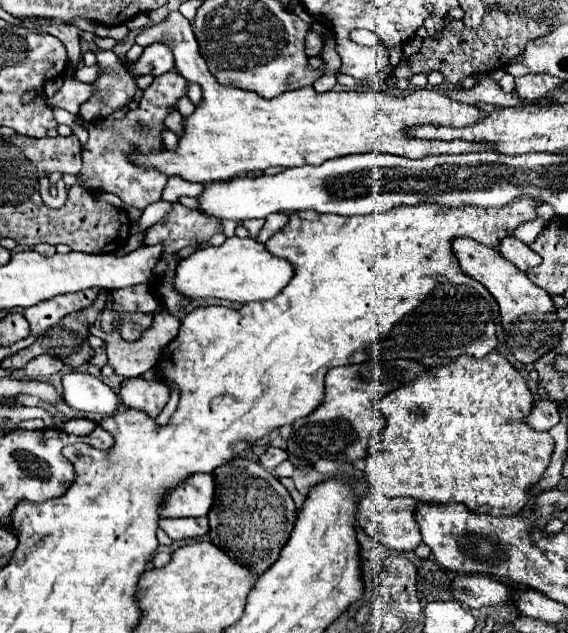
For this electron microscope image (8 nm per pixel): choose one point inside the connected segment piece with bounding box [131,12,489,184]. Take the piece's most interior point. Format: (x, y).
(233, 130)

